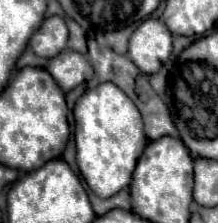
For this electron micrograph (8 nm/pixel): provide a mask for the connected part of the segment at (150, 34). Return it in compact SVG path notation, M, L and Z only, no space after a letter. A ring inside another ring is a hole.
M160 20L142 22L130 38L128 58L144 74L156 74L172 54L172 34Z

